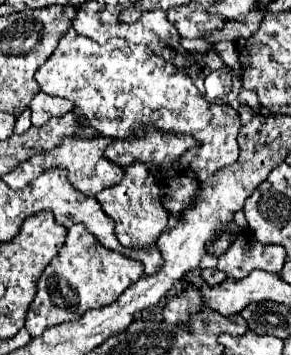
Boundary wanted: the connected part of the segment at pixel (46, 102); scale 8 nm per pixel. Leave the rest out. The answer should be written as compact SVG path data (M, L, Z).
M38 91L32 101L30 101L30 111L32 111L32 125L42 125L46 123L50 117L60 117L66 115L74 109L74 105L68 99L60 97L50 97L42 91Z

